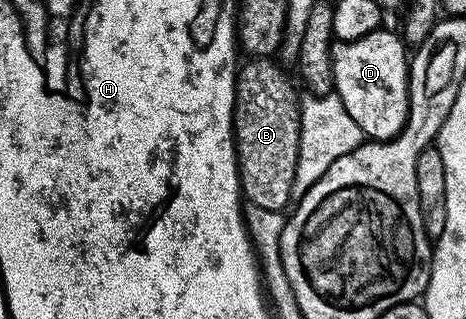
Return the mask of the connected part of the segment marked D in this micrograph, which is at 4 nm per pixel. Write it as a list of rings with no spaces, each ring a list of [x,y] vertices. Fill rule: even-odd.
[[[387,27],[370,31],[362,39],[353,41],[336,41],[332,46],[332,70],[334,71],[334,92],[340,96],[350,119],[358,123],[365,138],[373,141],[391,141],[400,136],[404,126],[410,120],[409,114],[409,62],[410,49],[399,32],[391,33]]]

